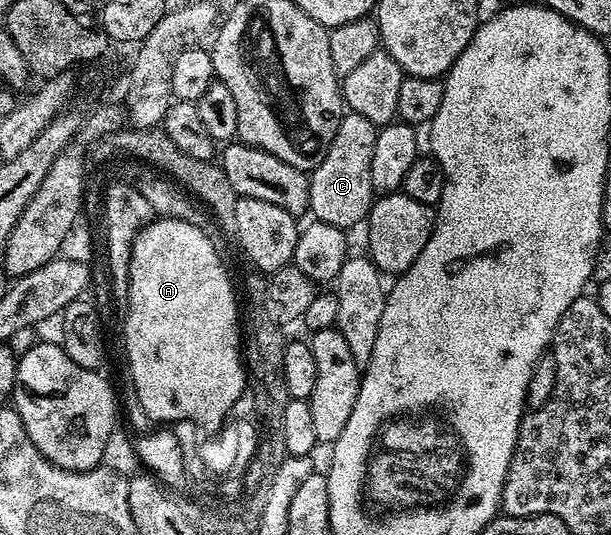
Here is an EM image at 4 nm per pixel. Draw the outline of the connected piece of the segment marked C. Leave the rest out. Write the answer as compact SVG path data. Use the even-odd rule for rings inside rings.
M344 113L337 132L321 160L321 164L310 171L309 214L314 221L352 228L364 221L377 197L373 188L373 148L377 148L379 130L365 116Z

